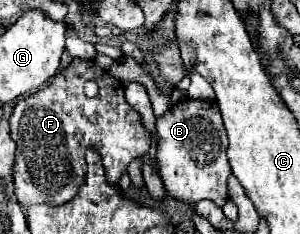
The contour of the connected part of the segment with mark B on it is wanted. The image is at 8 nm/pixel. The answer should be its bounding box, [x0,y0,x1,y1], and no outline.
[156,99,232,207]

